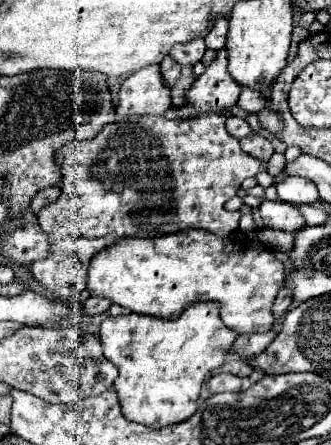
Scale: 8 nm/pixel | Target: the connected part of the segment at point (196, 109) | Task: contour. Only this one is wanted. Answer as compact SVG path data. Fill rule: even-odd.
M218 51L216 61L206 67L204 75L198 77L190 91L184 93L184 105L182 109L176 109L174 119L188 119L194 117L196 113L224 113L230 111L240 95L240 87L228 79L228 59L226 51ZM192 107L192 109L184 109Z

